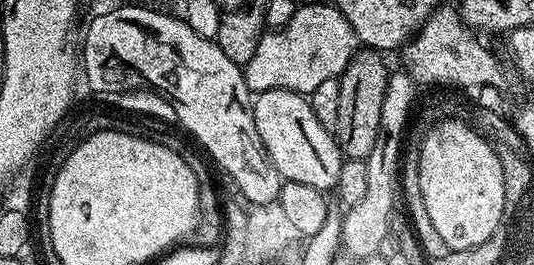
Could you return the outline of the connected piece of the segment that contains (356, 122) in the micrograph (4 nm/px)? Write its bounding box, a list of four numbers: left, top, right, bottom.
[334,51,390,161]

